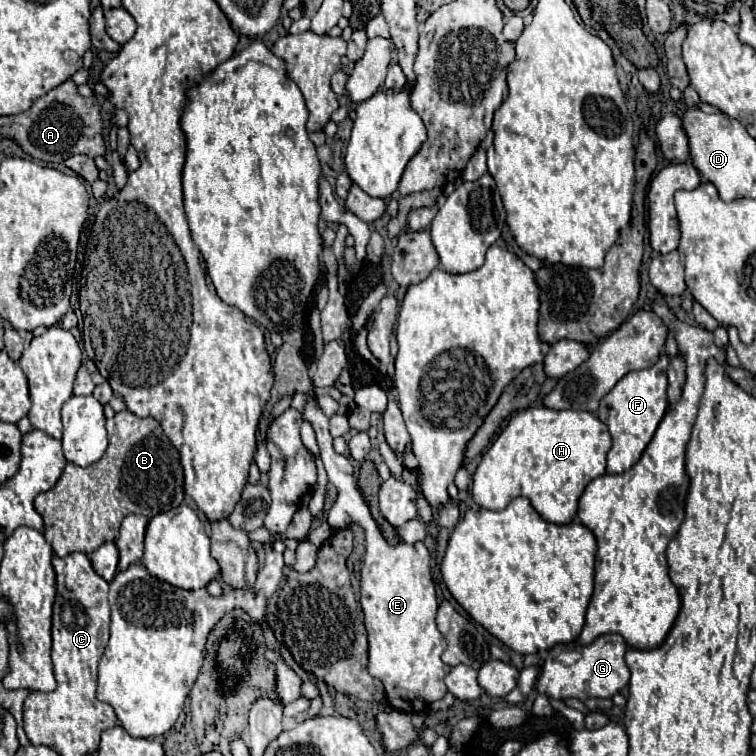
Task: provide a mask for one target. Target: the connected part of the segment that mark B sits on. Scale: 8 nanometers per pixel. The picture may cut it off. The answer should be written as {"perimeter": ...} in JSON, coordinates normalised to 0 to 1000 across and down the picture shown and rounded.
{"perimeter":[[[159,544],[148,552],[148,562],[146,589],[132,610],[116,618],[87,612],[77,639],[45,660],[45,673],[58,687],[58,710],[77,737],[98,729],[119,734],[135,718],[153,716],[159,692],[172,679],[204,684],[241,665],[243,620],[212,560],[204,552],[188,554],[172,544]]]}

